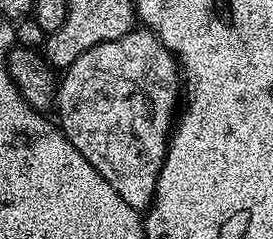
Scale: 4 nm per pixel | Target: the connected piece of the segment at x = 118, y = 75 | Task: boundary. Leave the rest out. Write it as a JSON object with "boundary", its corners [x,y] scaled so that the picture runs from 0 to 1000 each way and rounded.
{"boundary":[[[491,113],[436,163],[333,197],[234,293],[209,364],[205,502],[275,632],[436,799],[436,820],[476,866],[531,883],[575,791],[575,720],[667,389],[670,310],[634,218],[553,121]]]}

